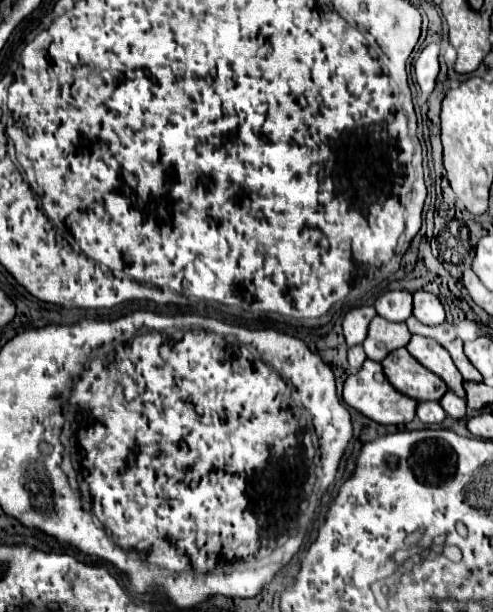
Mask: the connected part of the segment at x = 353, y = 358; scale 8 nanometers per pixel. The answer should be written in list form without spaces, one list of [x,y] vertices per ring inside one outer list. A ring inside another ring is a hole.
[[[356,345],[356,347],[348,349],[348,363],[350,363],[352,369],[360,369],[364,361],[366,361],[366,355],[364,355],[362,345]]]

